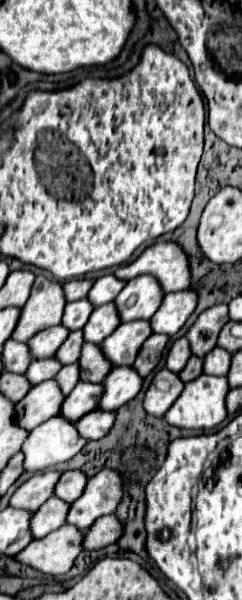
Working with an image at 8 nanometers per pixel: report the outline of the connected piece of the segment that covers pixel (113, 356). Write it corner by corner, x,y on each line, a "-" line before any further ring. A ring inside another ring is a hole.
135,320
117,326
117,330
109,338
105,338
99,346
101,352
105,352
105,358
109,358
113,366
131,366
141,344
149,336
151,336
149,322

